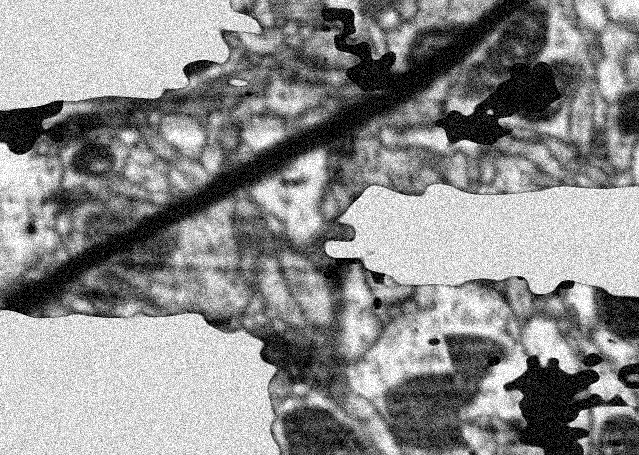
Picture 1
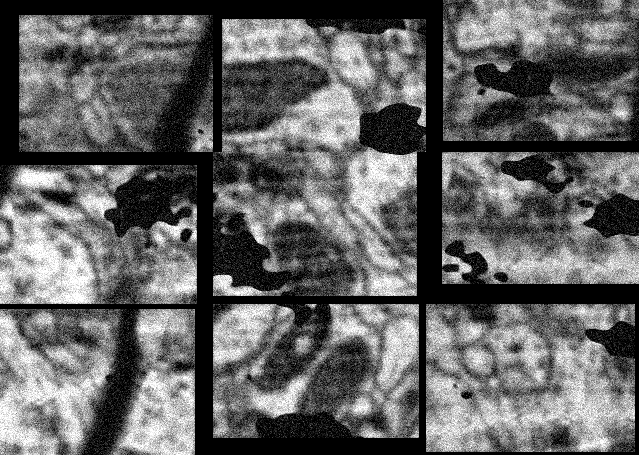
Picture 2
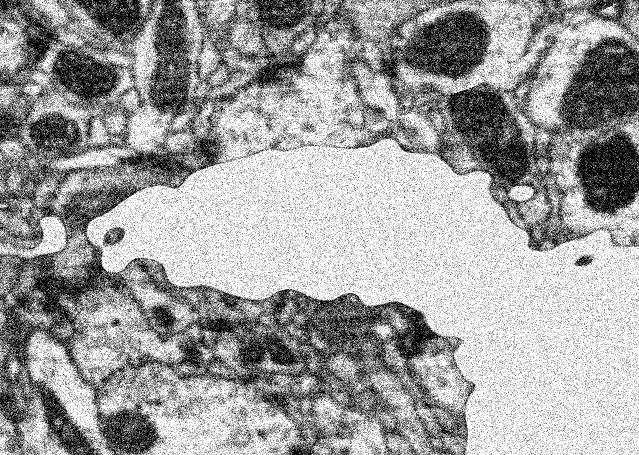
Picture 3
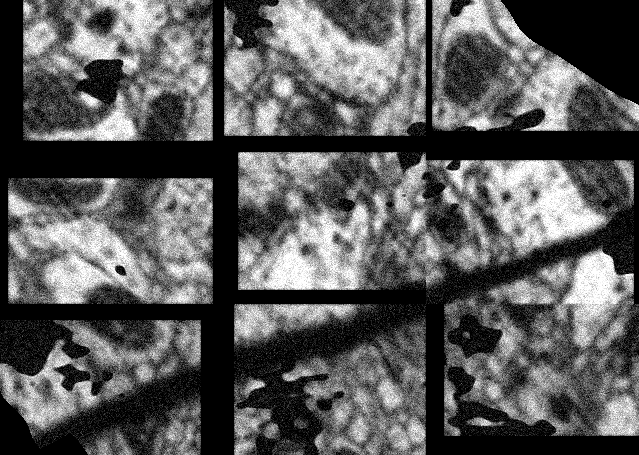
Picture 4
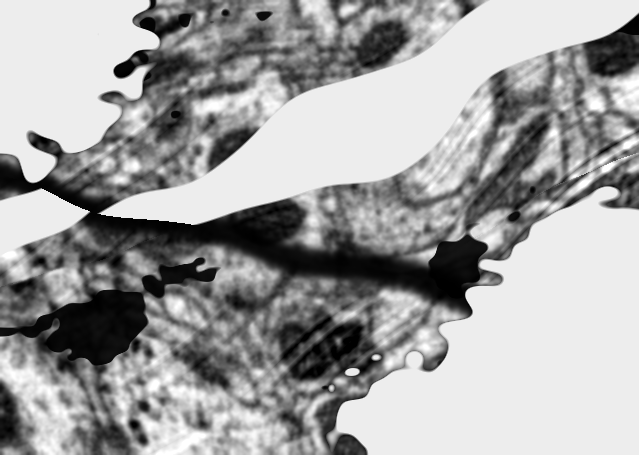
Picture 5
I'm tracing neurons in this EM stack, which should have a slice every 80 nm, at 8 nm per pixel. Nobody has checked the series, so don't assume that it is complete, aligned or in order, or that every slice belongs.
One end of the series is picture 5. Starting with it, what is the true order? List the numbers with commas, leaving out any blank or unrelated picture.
5, 1, 2, 4, 3

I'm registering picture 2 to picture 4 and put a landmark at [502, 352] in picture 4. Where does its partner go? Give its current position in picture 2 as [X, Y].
[106, 142]

